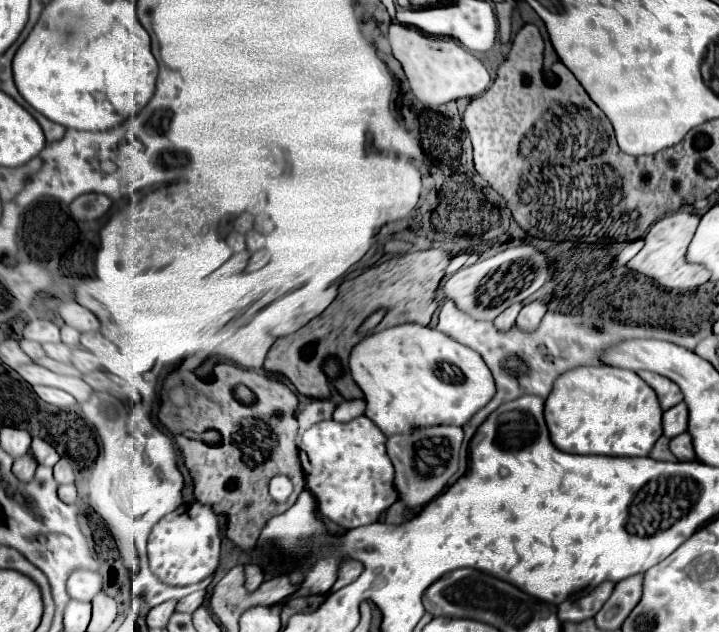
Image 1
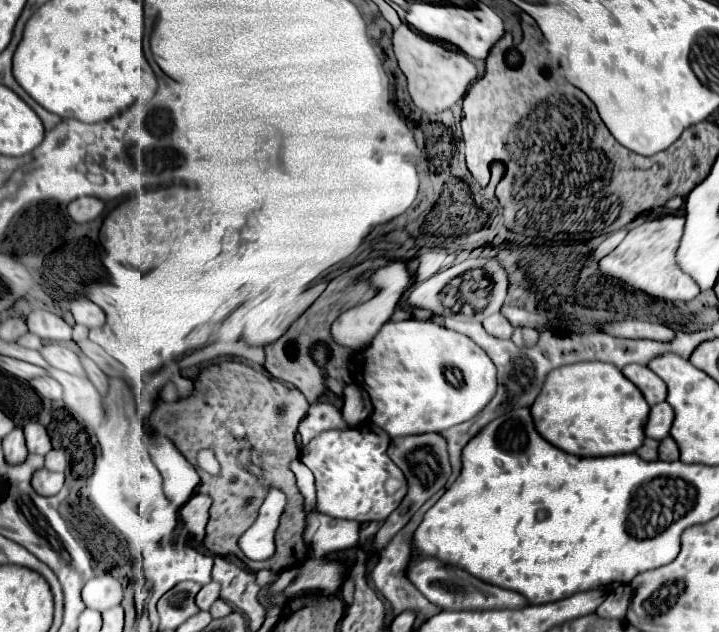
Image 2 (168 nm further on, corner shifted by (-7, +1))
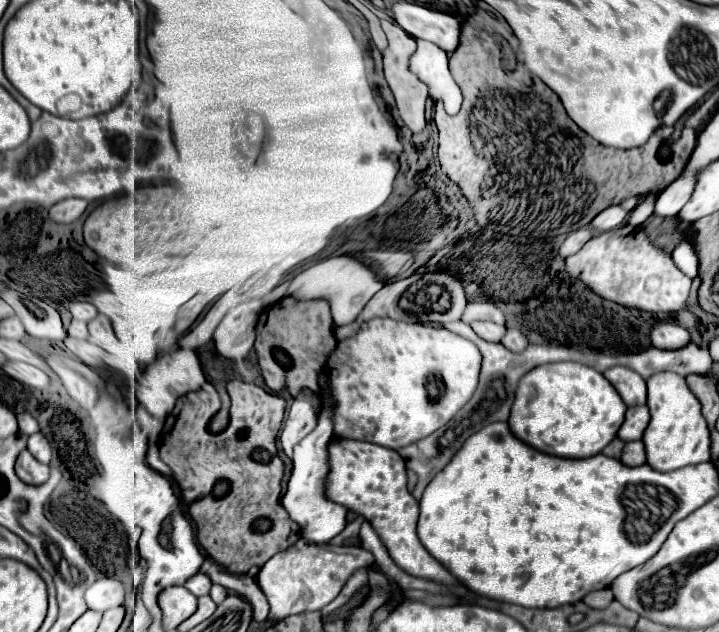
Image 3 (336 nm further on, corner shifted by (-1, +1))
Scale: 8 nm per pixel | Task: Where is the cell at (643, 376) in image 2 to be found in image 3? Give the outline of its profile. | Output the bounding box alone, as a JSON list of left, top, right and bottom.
[604,366,646,406]

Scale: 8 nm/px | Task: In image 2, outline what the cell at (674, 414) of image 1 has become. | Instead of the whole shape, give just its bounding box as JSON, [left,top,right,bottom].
[644,402,674,440]

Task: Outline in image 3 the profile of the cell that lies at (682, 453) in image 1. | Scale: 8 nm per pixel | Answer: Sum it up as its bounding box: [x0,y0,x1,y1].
[620,442,646,466]

